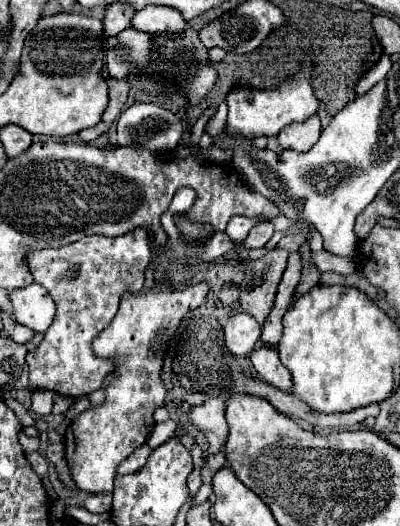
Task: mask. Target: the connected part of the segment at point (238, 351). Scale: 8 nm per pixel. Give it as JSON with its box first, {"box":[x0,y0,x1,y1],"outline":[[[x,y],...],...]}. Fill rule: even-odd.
{"box":[224,313,260,357],"outline":[[[234,313],[224,325],[224,339],[234,357],[248,355],[260,339],[260,325],[248,313]]]}

